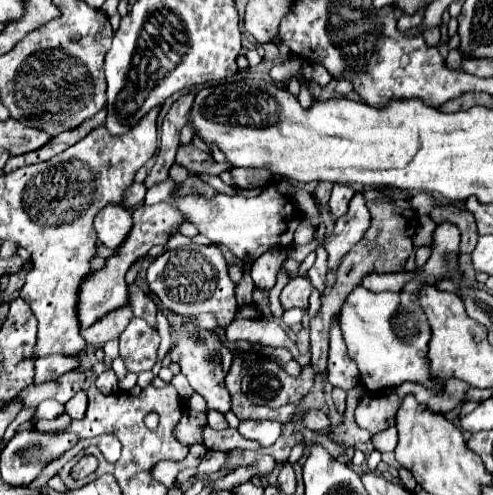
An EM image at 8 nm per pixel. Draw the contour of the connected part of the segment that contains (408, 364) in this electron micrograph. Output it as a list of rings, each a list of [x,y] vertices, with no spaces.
[[[358,285],[352,289],[346,303],[342,305],[340,327],[348,353],[358,365],[360,385],[366,391],[394,389],[406,381],[412,381],[434,389],[438,395],[442,393],[442,383],[438,383],[438,377],[430,371],[428,343],[432,337],[432,329],[426,321],[426,313],[418,303],[416,291],[374,293]]]

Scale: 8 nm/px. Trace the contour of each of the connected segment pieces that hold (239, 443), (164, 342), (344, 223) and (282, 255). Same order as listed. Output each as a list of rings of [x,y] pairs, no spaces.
[[[206,425],[202,429],[204,446],[207,450],[230,451],[236,448],[256,450],[260,445],[249,439],[244,438],[236,429],[228,427],[221,431],[212,429]]]
[[[157,306],[157,331],[159,335],[161,336],[161,343],[159,345],[159,349],[157,352],[157,362],[152,368],[152,371],[154,371],[155,376],[158,376],[158,373],[160,369],[162,368],[162,361],[165,358],[170,346],[171,346],[171,337],[170,337],[170,331],[169,331],[169,323],[166,318],[166,316],[163,313],[163,310],[161,307]]]
[[[356,193],[350,201],[350,211],[346,217],[338,219],[334,225],[334,231],[324,237],[324,249],[328,251],[328,265],[330,269],[338,269],[342,259],[348,255],[348,251],[356,245],[356,241],[362,239],[370,225],[370,213],[366,209],[366,201],[360,193]]]
[[[270,249],[268,253],[260,255],[258,261],[254,261],[252,279],[256,283],[256,289],[270,291],[276,285],[276,273],[282,267],[284,259],[286,259],[286,249]]]

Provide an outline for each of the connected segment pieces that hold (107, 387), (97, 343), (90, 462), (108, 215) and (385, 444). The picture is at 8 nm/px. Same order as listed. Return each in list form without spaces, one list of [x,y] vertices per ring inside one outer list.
[[[106,369],[102,375],[98,375],[96,387],[98,387],[102,393],[116,393],[116,391],[118,391],[118,379],[116,379],[114,371],[112,371],[112,369]]]
[[[128,293],[128,303],[112,313],[106,313],[102,319],[98,319],[92,327],[82,331],[82,337],[86,339],[88,345],[92,347],[102,347],[106,341],[118,337],[126,325],[132,319],[132,309],[130,309],[130,293]]]
[[[82,457],[74,467],[72,467],[72,471],[70,471],[70,475],[74,477],[74,479],[84,479],[84,477],[88,477],[90,473],[94,473],[98,469],[98,459],[96,457]]]
[[[108,205],[94,219],[98,239],[110,249],[118,249],[118,245],[126,241],[126,235],[130,233],[132,225],[132,213],[122,205]]]
[[[390,427],[390,429],[386,429],[386,433],[372,435],[372,443],[374,443],[374,447],[380,449],[382,453],[394,451],[396,445],[398,445],[398,429],[396,429],[396,427]]]

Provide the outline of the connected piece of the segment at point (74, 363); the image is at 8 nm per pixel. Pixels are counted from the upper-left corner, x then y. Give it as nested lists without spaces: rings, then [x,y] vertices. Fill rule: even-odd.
[[[54,353],[54,355],[46,355],[46,357],[38,357],[34,383],[44,383],[44,381],[50,381],[50,379],[56,379],[62,373],[72,371],[76,367],[80,367],[80,355]]]

